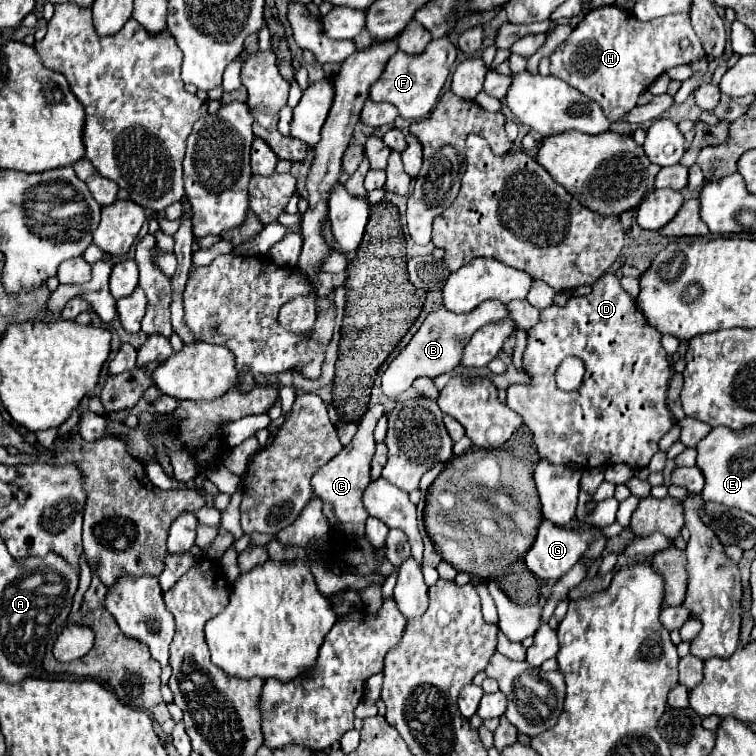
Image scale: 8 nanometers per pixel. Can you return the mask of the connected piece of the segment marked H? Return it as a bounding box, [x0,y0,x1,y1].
[549,5,705,121]

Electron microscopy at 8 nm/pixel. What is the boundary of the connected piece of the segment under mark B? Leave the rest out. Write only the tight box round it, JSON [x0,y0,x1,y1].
[383,301,511,397]

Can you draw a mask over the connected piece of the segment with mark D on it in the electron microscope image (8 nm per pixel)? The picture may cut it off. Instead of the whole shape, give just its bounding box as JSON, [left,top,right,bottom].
[507,273,675,469]

